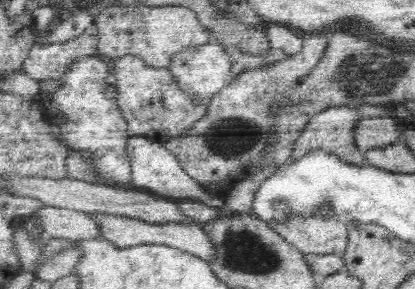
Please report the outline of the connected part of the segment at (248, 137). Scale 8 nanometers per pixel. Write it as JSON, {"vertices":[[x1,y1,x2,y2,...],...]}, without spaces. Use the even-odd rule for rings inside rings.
{"vertices":[[332,30,307,33,303,49,275,65,236,75,231,83,215,94,206,113,181,136,170,138,163,146,176,157,183,171,201,186,231,184,232,177,261,157,270,141,269,109,288,88,320,63,328,48]]}

